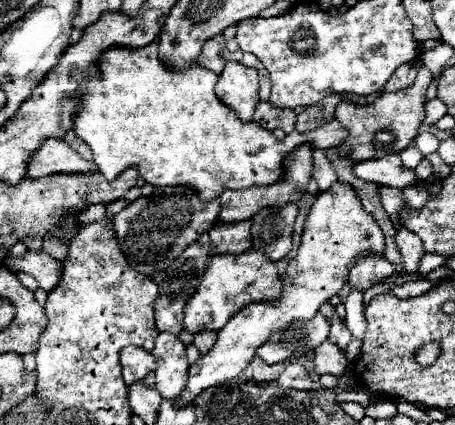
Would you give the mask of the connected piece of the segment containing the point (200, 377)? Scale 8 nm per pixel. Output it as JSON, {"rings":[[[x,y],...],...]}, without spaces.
{"rings":[[[336,181],[328,191],[318,193],[304,225],[302,243],[296,257],[282,273],[284,291],[278,303],[254,303],[236,313],[224,329],[220,329],[214,347],[188,367],[188,381],[184,393],[176,399],[178,405],[190,405],[196,397],[218,383],[236,379],[250,365],[256,349],[268,341],[268,337],[280,329],[286,329],[294,321],[308,321],[318,313],[318,307],[334,297],[348,279],[352,265],[364,257],[362,253],[384,253],[384,235],[376,225],[376,219],[364,209],[356,197],[356,189],[348,183]]]}

